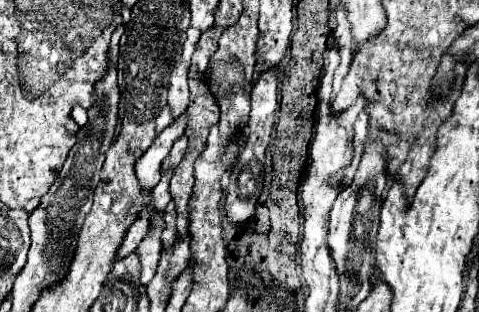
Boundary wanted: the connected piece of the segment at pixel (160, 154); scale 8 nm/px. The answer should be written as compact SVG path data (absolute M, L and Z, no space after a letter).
M186 113L182 115L182 119L174 121L174 125L168 125L134 163L134 173L138 177L138 185L142 191L158 185L160 161L166 157L166 151L170 151L170 147L174 145L174 139L178 139L184 133L184 129L186 129Z

